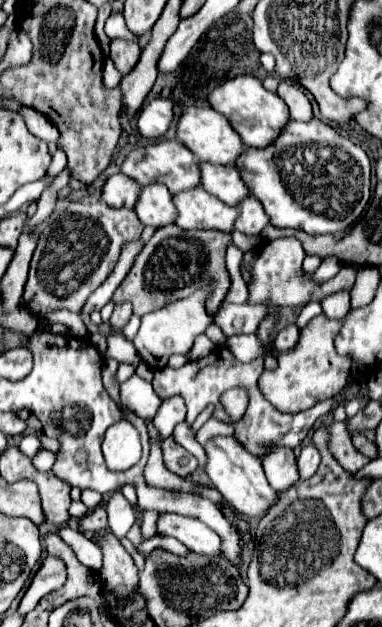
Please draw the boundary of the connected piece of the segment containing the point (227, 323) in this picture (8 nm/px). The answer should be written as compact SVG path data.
M222 304L218 314L214 316L214 322L220 326L226 336L232 334L256 334L260 322L268 316L268 310L262 306L250 306L250 304Z

